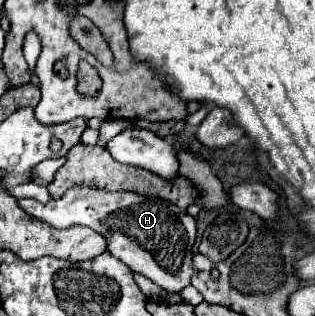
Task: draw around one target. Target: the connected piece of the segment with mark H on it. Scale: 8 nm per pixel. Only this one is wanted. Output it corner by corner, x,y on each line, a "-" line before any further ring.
71,186
59,200
41,204
33,198
21,198
19,206
27,214
41,218
41,222
47,222
55,228
81,224
99,232
107,240
107,250
113,256
127,262
133,272
159,282
159,286
165,286
165,290
181,292
191,284
197,224
193,216
177,208
173,202
149,198
147,194
137,194
133,190
109,192
97,186

